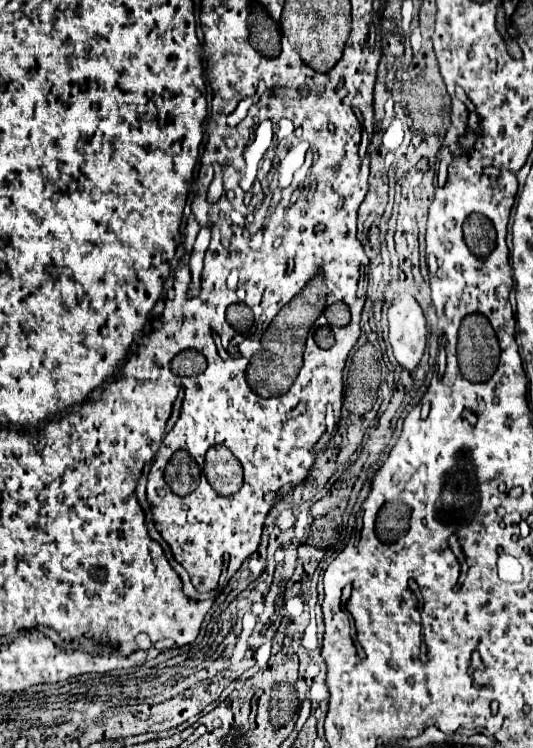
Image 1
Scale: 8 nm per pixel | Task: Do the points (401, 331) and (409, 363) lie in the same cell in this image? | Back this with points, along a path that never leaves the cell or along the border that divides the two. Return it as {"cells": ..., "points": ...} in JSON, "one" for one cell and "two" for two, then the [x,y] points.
{"cells":"one","points":[[408,339]]}

